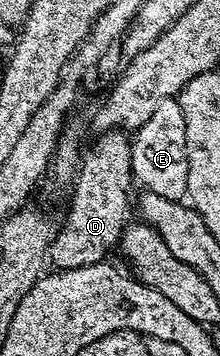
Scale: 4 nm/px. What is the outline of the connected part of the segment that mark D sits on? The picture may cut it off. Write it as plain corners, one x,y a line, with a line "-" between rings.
102,131
96,136
93,148
84,152
72,188
73,201
65,215
65,224
60,224
54,234
53,244
47,256
58,271
79,269
95,265
106,258
109,250
116,248
130,222
129,183
133,178
133,144
126,132

